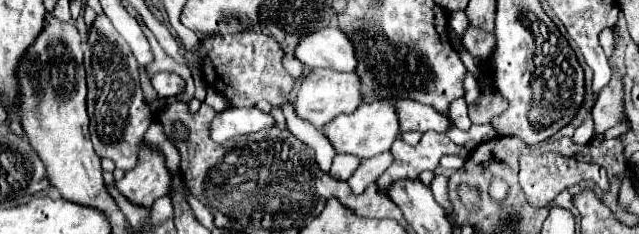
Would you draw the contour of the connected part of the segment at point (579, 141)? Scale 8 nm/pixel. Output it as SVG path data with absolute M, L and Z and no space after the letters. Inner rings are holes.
M585 119L585 123L575 131L575 135L573 135L573 143L585 147L585 145L589 145L591 137L593 137L593 121L591 121L591 119Z

